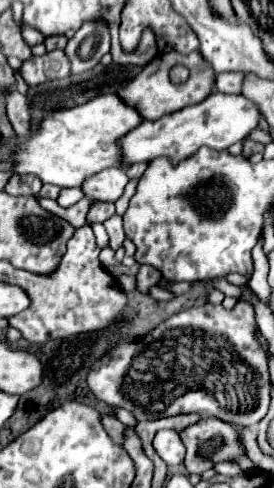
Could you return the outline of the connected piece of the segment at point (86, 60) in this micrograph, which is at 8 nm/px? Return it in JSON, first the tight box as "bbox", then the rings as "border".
{"bbox":[64,23,110,75],"border":[[[84,23],[68,41],[64,53],[68,55],[72,75],[94,69],[102,55],[110,51],[110,33],[102,23]]]}

